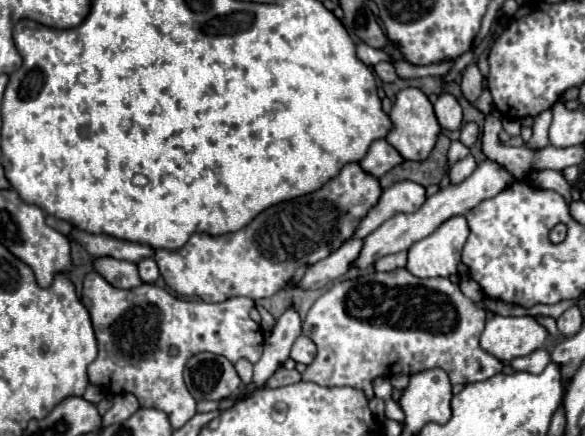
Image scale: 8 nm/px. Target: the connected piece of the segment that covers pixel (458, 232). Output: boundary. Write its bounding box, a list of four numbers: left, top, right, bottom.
[407,216,469,278]

